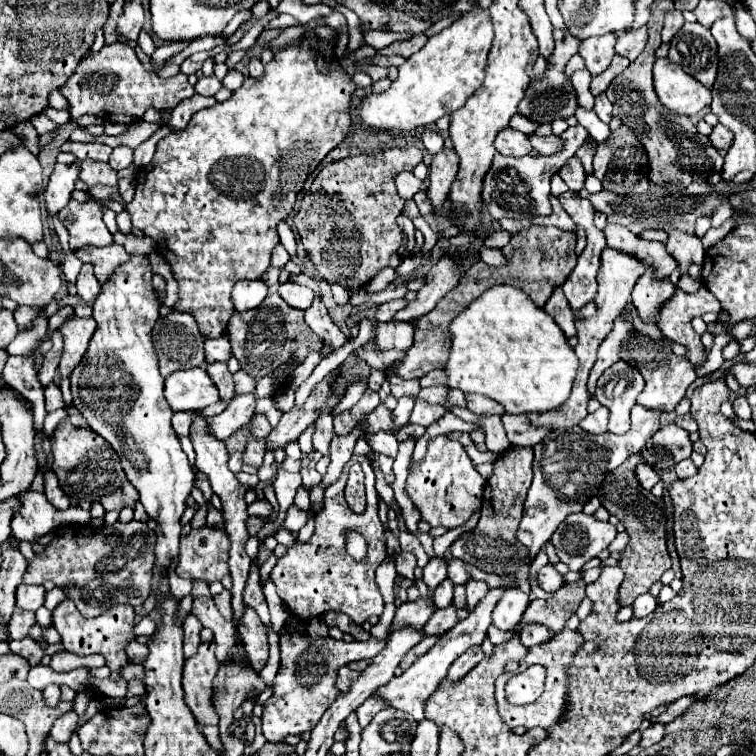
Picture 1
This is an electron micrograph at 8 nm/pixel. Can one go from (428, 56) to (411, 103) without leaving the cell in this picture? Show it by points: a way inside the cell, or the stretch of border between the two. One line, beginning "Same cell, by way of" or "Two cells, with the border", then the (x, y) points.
Same cell, by way of (424, 68), (420, 91)

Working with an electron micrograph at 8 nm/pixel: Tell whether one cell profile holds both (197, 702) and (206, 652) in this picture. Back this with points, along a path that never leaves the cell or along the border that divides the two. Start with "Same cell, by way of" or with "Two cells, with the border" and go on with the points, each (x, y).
Same cell, by way of (190, 676)

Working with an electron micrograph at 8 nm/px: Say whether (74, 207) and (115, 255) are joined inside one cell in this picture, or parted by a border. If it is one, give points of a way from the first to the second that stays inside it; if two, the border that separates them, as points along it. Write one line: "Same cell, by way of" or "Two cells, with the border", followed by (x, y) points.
Two cells, with the border (73, 250), (86, 248), (89, 245), (95, 247), (106, 247), (107, 245), (112, 245), (113, 243)

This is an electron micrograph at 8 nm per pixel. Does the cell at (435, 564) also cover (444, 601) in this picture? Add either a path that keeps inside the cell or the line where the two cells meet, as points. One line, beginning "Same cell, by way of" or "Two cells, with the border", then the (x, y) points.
Two cells, with the border (432, 592), (434, 592), (434, 590), (446, 578), (448, 578)

